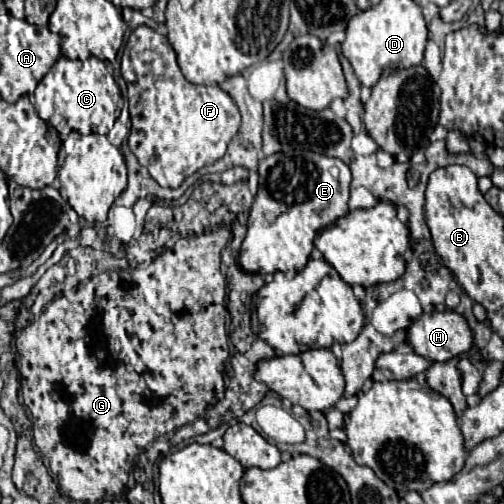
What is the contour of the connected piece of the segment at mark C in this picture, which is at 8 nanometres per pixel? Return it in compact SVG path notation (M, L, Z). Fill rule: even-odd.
M61 57L34 91L34 107L38 115L46 123L56 127L56 131L62 137L62 143L68 139L68 136L64 137L70 131L78 131L82 135L108 133L116 121L118 99L120 99L120 87L116 85L114 77L108 73L106 65L96 57L90 57L86 61L70 61L66 57ZM56 95L60 97L60 103L54 103L58 99Z

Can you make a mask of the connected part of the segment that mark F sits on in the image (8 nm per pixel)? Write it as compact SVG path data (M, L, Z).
M144 25L134 29L122 53L122 77L128 85L132 121L128 147L158 185L176 189L200 167L224 157L230 139L238 133L240 111L218 85L206 87L186 81L164 35Z

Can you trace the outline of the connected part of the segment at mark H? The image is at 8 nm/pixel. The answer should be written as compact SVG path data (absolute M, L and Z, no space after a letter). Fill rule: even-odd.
M424 311L422 319L414 319L414 323L406 327L406 343L414 353L428 361L448 361L472 347L472 331L464 317L456 311Z

